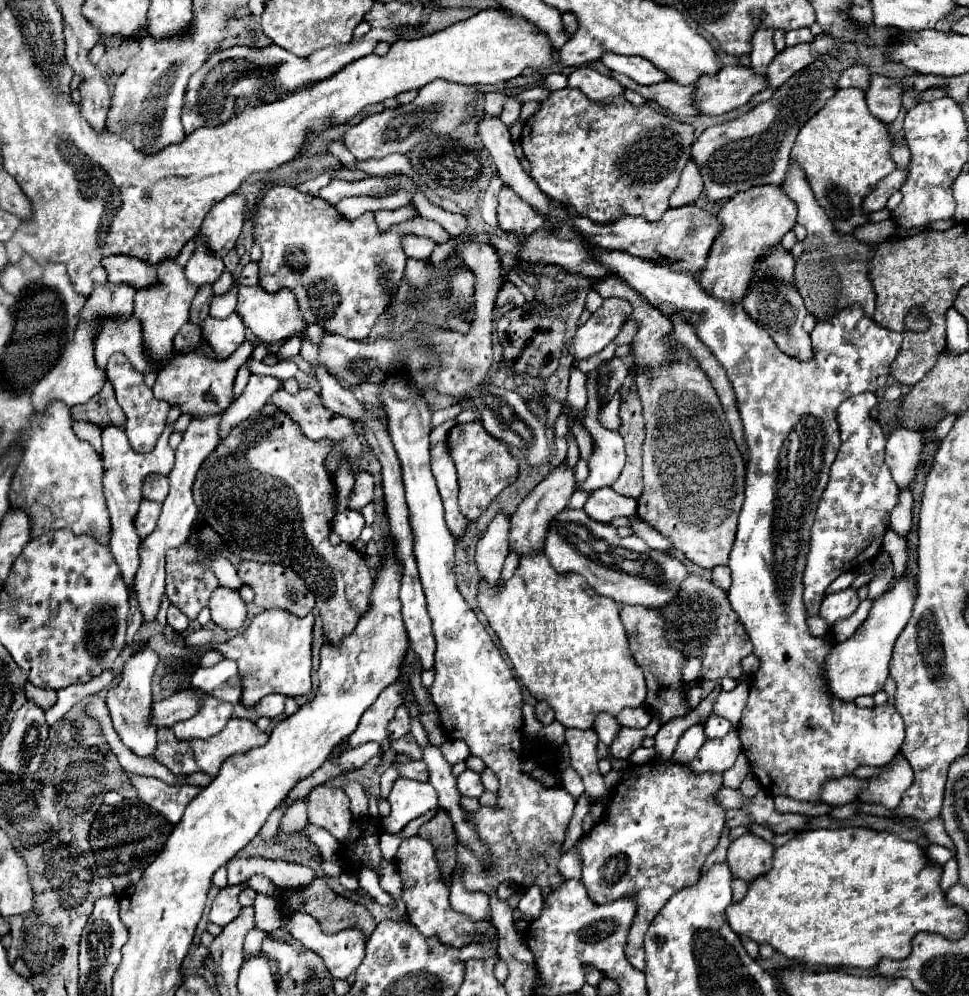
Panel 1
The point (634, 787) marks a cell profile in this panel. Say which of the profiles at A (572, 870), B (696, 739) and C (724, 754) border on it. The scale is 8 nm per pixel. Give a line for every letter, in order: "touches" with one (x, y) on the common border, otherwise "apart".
A: touches (580, 855)
B: touches (679, 762)
C: touches (703, 771)

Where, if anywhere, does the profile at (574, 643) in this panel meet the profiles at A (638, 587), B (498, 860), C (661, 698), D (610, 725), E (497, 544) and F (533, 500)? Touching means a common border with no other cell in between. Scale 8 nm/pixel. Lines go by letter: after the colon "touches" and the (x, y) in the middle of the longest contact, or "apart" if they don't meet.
A: touches (582, 576)
B: touches (504, 655)
C: touches (630, 656)
D: touches (599, 712)
E: touches (488, 582)
F: touches (530, 549)

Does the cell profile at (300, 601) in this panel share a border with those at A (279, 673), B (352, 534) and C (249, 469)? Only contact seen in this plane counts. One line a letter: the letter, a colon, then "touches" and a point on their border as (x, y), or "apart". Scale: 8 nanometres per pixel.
A: touches (287, 611)
B: apart
C: touches (287, 567)

